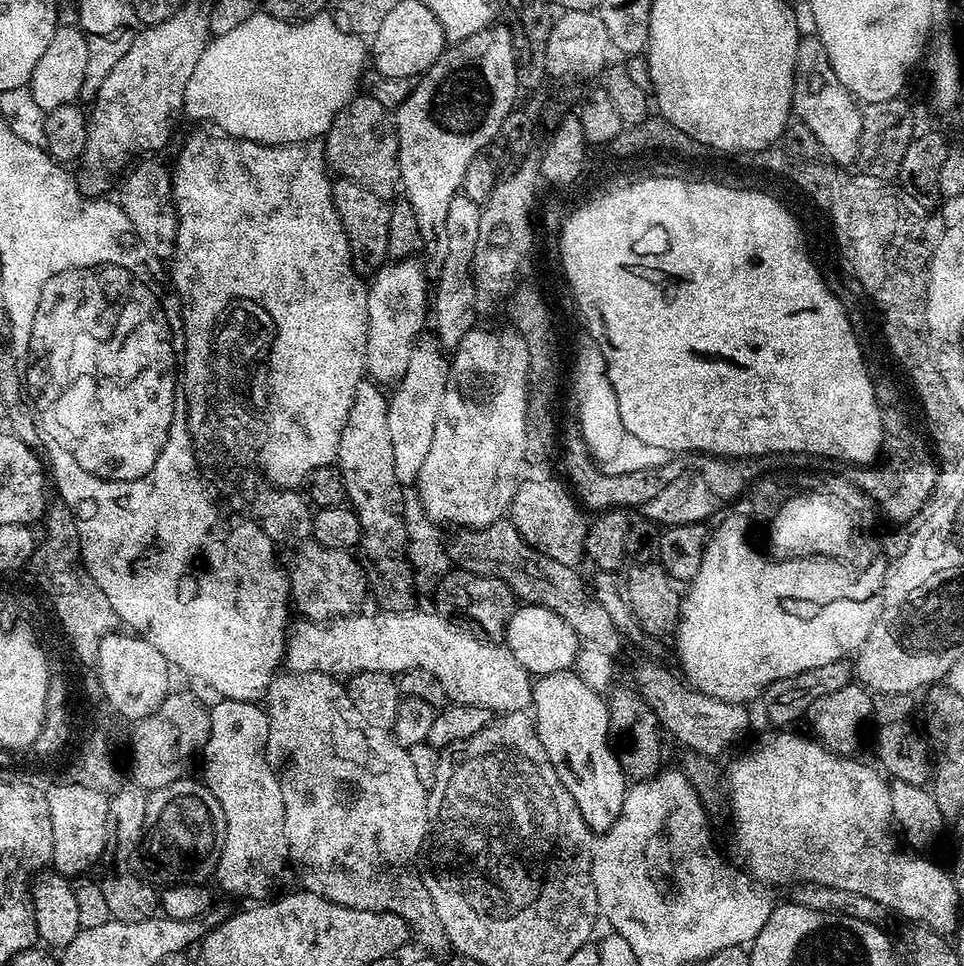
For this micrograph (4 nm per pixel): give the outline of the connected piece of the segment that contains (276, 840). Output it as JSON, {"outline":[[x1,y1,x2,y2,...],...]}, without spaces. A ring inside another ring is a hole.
{"outline":[[223,698,211,705,210,734,208,745,204,747,202,760,204,764,203,783,218,798,228,823,228,837,224,843,224,853,220,867,214,876,232,896,260,896,268,892,280,880,280,875,290,868,288,835,286,834,286,806,282,802,282,786,277,769,272,769,268,761,268,714,259,703,250,700,225,700]]}

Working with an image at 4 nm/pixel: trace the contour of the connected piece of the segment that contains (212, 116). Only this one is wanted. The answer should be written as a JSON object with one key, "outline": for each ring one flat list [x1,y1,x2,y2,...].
{"outline":[[258,10,242,26,230,30,230,34,209,39,202,58,198,58,198,66,194,66,194,74,190,74,190,82,184,87,183,115,192,120,209,120,220,127,217,129,223,135,237,136,240,140,303,145,308,142,304,140,323,137,336,115,357,95,364,60,366,64,365,41,340,29,331,15,289,22]]}

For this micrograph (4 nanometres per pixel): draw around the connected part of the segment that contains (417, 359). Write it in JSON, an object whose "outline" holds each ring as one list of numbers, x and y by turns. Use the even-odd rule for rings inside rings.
{"outline":[[421,338,416,341,410,354,410,363,400,383,391,389,388,396,390,442,394,445,394,474,398,474,401,486,412,486,422,474,422,465,434,439,434,426,438,426,438,414,442,410,442,398,446,394,449,357,439,340],[445,355,445,356,444,356]]}

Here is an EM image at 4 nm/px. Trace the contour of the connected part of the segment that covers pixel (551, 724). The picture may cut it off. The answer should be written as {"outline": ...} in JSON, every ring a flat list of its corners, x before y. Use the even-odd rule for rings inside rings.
{"outline":[[575,671,555,672,533,683,531,711,542,750,546,750,546,758,550,758,562,786,570,790,570,798,574,798,589,831,608,832,622,810,626,777,610,747,605,697,586,686]]}

